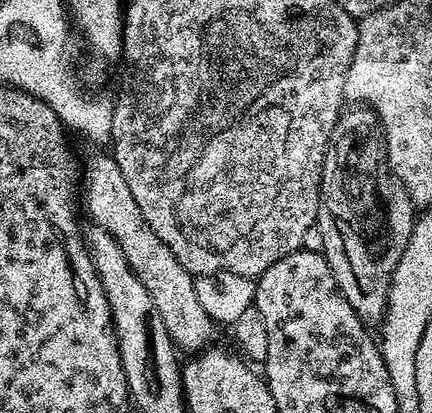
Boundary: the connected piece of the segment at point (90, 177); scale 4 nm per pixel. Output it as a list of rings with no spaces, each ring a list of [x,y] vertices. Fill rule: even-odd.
[[[108,152],[83,157],[83,209],[89,212],[92,224],[119,243],[131,271],[147,287],[147,295],[151,295],[151,303],[155,303],[155,311],[159,311],[159,319],[163,319],[163,327],[167,327],[167,335],[178,350],[200,351],[212,346],[219,326],[203,311],[195,295],[194,274],[188,273],[183,263],[171,255],[171,247],[151,231],[147,219],[143,219],[143,211],[139,211],[139,203],[131,196],[127,179],[123,179],[123,171],[119,171],[119,163]]]

